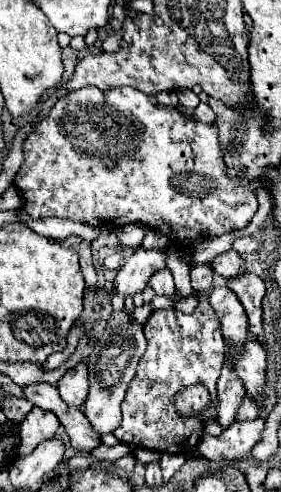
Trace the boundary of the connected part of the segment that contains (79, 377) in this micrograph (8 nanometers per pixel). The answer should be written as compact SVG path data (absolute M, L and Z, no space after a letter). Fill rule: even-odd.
M81 361L77 367L69 369L61 381L57 383L57 389L59 389L59 395L61 399L67 403L67 405L73 405L73 407L81 407L85 403L85 397L87 397L87 389L89 389L89 383L87 383L87 365L85 361Z

